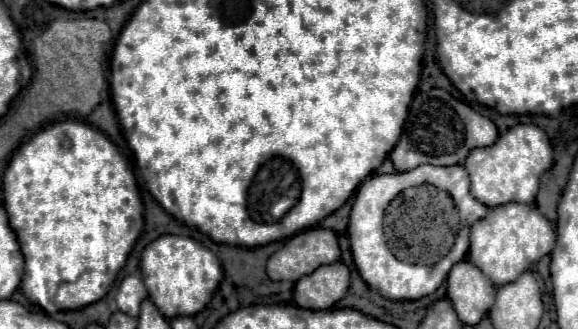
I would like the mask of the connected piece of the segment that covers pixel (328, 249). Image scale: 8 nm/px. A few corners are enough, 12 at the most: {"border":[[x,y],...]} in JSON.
{"border":[[332,229],[296,233],[266,265],[272,281],[298,281],[340,259]]}

